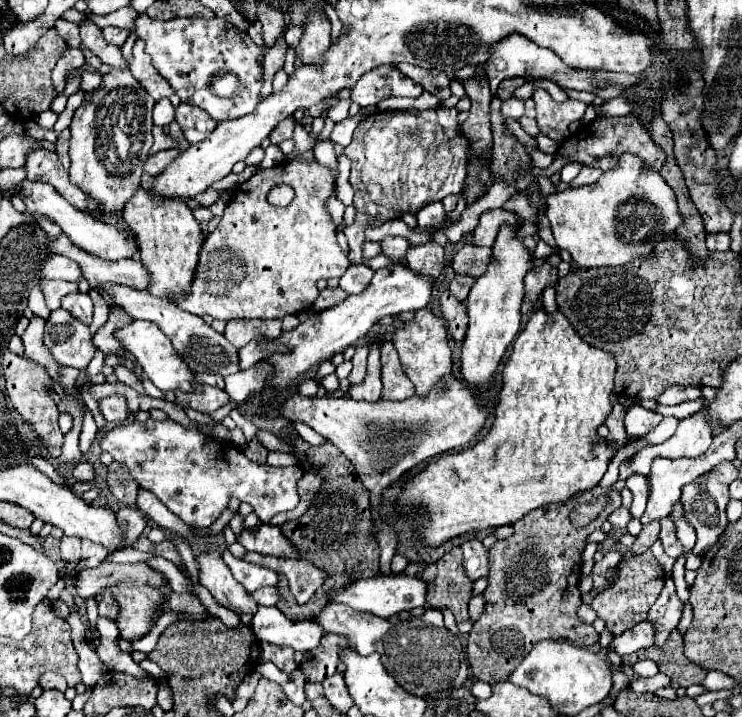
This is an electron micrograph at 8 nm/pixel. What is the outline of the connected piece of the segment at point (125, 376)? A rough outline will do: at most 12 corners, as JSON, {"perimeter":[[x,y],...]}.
{"perimeter":[[125,365],[115,367],[115,375],[121,383],[143,391],[141,381]]}

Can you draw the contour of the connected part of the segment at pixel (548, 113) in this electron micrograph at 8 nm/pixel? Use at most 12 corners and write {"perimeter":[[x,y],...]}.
{"perimeter":[[535,89],[541,133],[563,143],[587,109],[575,99],[557,103]]}

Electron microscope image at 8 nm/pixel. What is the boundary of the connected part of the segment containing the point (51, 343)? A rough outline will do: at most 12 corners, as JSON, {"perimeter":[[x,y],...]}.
{"perimeter":[[65,309],[49,315],[43,343],[57,363],[85,369],[89,327]]}

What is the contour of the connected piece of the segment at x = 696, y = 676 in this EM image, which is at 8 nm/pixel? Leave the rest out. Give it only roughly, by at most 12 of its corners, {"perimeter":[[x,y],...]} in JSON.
{"perimeter":[[673,629],[665,645],[621,657],[625,665],[650,659],[681,687],[703,683],[707,671],[683,655]]}

